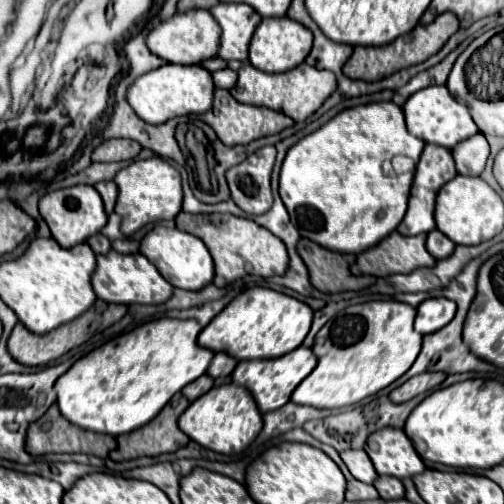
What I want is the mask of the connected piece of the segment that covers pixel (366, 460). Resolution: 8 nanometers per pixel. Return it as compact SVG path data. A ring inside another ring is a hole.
M346 449L344 453L340 453L340 457L342 457L342 461L346 463L348 471L350 471L356 479L360 479L360 481L364 481L364 483L374 483L374 481L376 481L378 473L376 473L376 469L374 469L370 457L366 455L366 451L362 451L362 449L358 449L358 451Z

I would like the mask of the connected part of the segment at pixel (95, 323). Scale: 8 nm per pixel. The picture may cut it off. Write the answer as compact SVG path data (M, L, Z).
M98 299L94 303L94 315L92 315L92 307L90 307L86 313L82 313L74 321L64 323L58 329L52 329L50 333L44 333L44 335L30 333L22 323L16 323L14 329L12 329L12 333L10 333L10 339L8 339L8 351L10 351L10 355L16 361L20 361L24 365L30 365L30 367L34 367L34 365L46 365L48 361L54 361L58 357L62 357L64 353L68 353L72 347L78 347L84 341L88 341L102 327L120 321L124 315L126 315L126 307L124 305L112 305L112 303L106 303L106 301Z

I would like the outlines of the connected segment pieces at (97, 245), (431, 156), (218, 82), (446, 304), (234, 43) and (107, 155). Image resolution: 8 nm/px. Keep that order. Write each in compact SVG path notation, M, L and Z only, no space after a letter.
M102 233L92 235L92 237L88 239L88 245L92 247L92 251L94 251L94 253L108 253L108 251L112 249L110 241L108 241L108 239L106 239Z
M428 143L424 147L422 155L420 155L420 163L416 167L414 181L412 181L408 211L406 211L404 219L402 219L402 223L398 225L398 231L404 233L404 235L418 235L418 233L430 233L432 229L436 229L436 225L434 225L434 201L436 201L436 195L438 195L440 187L444 183L448 183L450 179L454 179L456 175L458 175L458 171L454 167L452 153L446 147Z
M222 69L222 71L216 71L212 73L214 77L214 85L216 87L224 87L224 89L232 89L236 85L236 79L238 79L238 73L232 71L232 69Z
M436 297L436 299L426 299L418 305L418 315L416 315L416 323L414 329L422 335L426 333L434 333L438 329L442 329L444 325L448 325L454 319L456 313L456 303L444 297Z
M218 3L210 9L210 13L222 27L218 57L222 57L224 61L246 61L250 39L262 17L246 3Z
M110 139L94 149L92 161L100 161L100 163L126 161L126 159L132 159L134 155L138 155L140 149L142 149L142 145L136 143L136 151L134 151L130 139Z

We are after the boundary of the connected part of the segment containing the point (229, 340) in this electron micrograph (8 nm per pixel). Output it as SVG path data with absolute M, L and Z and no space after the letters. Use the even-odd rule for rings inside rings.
M250 287L234 297L198 335L198 343L212 351L224 351L238 361L272 359L300 347L312 325L312 309L284 293L268 287Z

